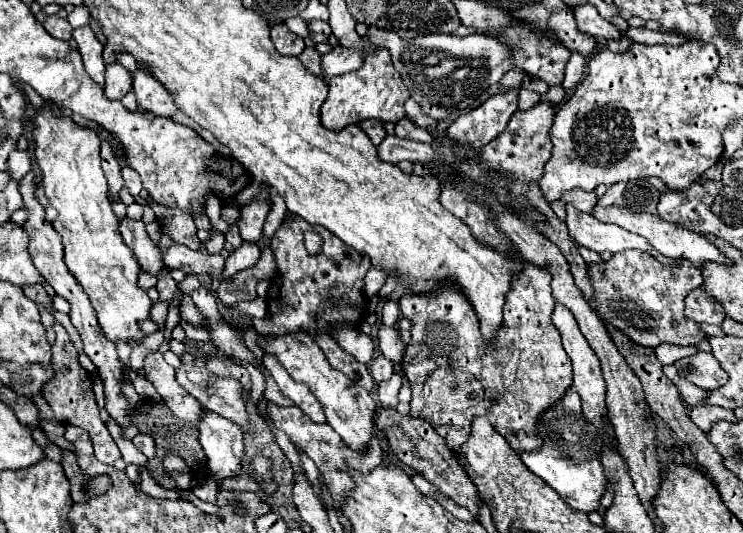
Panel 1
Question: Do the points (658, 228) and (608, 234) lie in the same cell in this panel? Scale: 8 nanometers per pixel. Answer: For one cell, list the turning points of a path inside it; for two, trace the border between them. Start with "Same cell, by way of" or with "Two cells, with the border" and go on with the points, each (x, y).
Two cells, with the border (593, 214), (602, 223), (611, 223), (626, 229), (626, 231), (630, 231), (630, 233), (641, 235), (650, 242), (650, 245), (658, 253), (665, 255)

